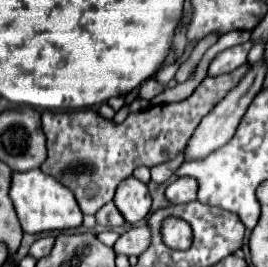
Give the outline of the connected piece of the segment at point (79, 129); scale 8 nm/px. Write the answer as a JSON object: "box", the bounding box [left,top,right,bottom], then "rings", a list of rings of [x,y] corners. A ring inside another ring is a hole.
{"box":[41,63,251,215],"rings":[[[245,63],[233,73],[207,77],[201,81],[191,97],[177,103],[151,105],[143,111],[129,113],[123,123],[105,119],[95,109],[43,111],[41,121],[49,155],[41,165],[41,171],[69,187],[75,193],[77,203],[85,215],[95,215],[97,209],[113,199],[119,181],[129,177],[137,167],[155,167],[177,157],[177,153],[185,149],[185,143],[193,135],[193,129],[201,121],[201,117],[209,113],[249,69],[251,65]]]}

